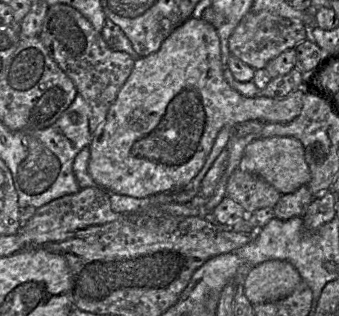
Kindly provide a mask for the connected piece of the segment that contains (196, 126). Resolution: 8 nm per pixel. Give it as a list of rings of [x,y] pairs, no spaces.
[[[193,16],[176,28],[162,43],[160,49],[148,56],[140,56],[135,60],[134,67],[119,90],[115,101],[110,106],[107,116],[96,131],[93,133],[89,145],[90,158],[88,162],[88,173],[95,183],[109,193],[128,195],[135,198],[144,198],[161,192],[174,192],[185,188],[203,167],[209,155],[219,131],[225,126],[235,126],[248,120],[269,123],[288,123],[295,119],[301,112],[304,93],[302,88],[297,89],[281,98],[269,98],[263,95],[245,97],[233,89],[224,77],[223,64],[221,61],[220,39],[216,28],[202,18]]]

